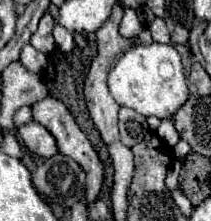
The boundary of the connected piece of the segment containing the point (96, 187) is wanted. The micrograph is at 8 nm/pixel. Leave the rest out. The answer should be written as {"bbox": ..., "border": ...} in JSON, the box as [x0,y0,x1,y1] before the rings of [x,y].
{"bbox":[33,96,103,202],"border":[[[47,96],[47,98],[43,98],[43,100],[39,100],[39,102],[33,104],[33,116],[35,116],[35,122],[43,124],[43,126],[51,132],[51,136],[53,136],[55,142],[57,142],[59,152],[61,152],[63,156],[71,156],[73,160],[77,160],[77,162],[81,164],[81,168],[87,172],[87,202],[93,202],[93,200],[97,198],[99,190],[101,190],[103,164],[101,164],[101,160],[97,158],[97,154],[95,154],[93,146],[91,146],[91,142],[87,140],[87,136],[85,136],[85,134],[81,132],[81,128],[75,124],[75,120],[73,120],[73,116],[69,114],[69,110],[65,108],[65,104],[63,104],[61,100],[57,100],[57,98]]]}

